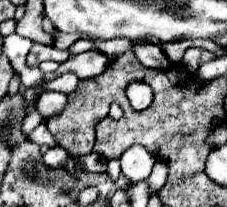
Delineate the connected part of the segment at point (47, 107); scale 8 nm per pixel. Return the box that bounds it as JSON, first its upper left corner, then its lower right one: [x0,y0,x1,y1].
[37,91,67,119]

